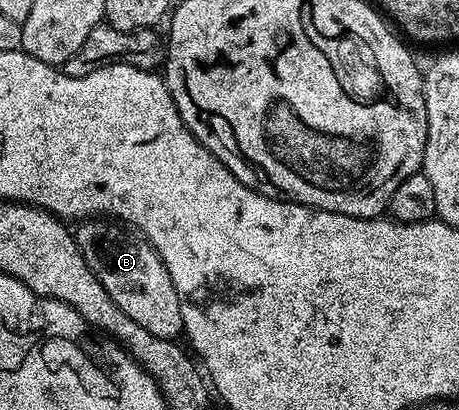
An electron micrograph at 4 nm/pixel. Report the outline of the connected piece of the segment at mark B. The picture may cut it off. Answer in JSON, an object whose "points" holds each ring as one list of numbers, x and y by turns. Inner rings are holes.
{"points":[[106,216,79,221,77,226,73,236,80,252,88,268,104,284,104,292,116,300,120,312,132,316,140,328,148,328,152,336,177,339,183,333,180,296,176,284,172,284,172,276,168,276,168,268,164,268,164,260,160,260,149,242,129,225]]}

